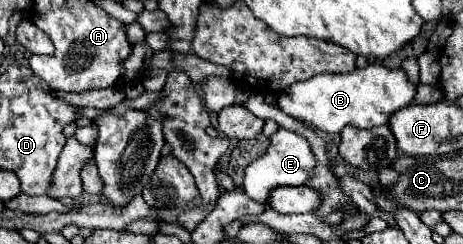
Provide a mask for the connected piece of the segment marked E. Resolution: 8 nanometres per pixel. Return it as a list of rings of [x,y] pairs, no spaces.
[[[279,127],[271,135],[271,145],[269,145],[267,153],[263,157],[255,159],[245,169],[243,189],[251,199],[255,199],[259,203],[267,203],[267,197],[275,187],[279,187],[279,185],[303,185],[313,175],[313,167],[315,167],[315,157],[311,153],[309,141],[295,131]]]

